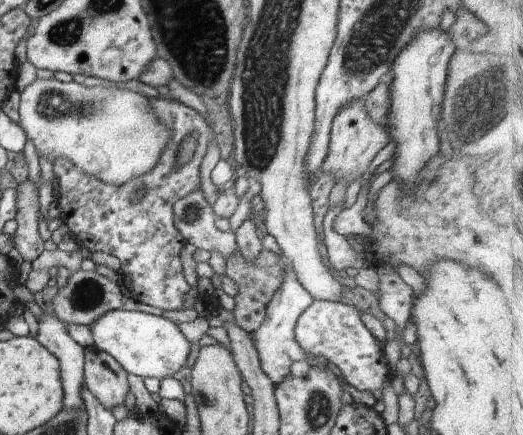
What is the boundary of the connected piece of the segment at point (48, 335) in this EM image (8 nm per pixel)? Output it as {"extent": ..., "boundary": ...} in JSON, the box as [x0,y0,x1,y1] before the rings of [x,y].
{"extent":[37,314,85,410],"boundary":[[[43,314],[38,322],[37,339],[48,352],[58,357],[60,362],[60,380],[64,387],[64,404],[62,410],[84,408],[82,400],[82,386],[84,386],[84,352],[85,349],[68,334],[64,321],[57,315]]]}

